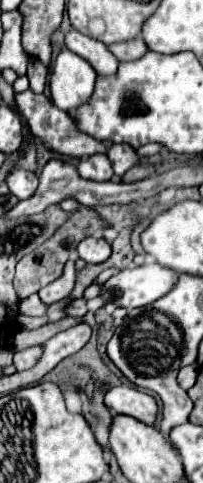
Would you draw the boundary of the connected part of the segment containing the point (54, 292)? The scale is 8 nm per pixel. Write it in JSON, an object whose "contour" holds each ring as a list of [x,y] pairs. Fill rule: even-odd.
{"contour":[[[69,260],[63,268],[63,274],[57,280],[53,280],[47,288],[39,290],[39,298],[45,304],[53,304],[57,300],[63,300],[71,294],[73,284],[75,284],[75,262]]]}

